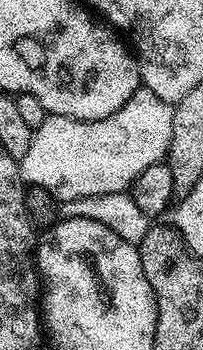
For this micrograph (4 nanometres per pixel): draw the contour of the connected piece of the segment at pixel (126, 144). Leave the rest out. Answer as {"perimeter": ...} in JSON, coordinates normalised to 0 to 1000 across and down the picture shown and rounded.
{"perimeter":[[[695,243],[665,257],[655,277],[635,277],[635,289],[616,289],[616,300],[576,311],[576,323],[537,323],[537,334],[345,340],[315,329],[236,326],[232,340],[167,366],[123,449],[89,457],[94,494],[118,526],[241,540],[241,551],[261,551],[271,569],[315,580],[399,563],[478,563],[517,551],[626,546],[695,506],[695,494],[734,483],[734,471],[818,457],[852,391],[857,320],[847,297],[793,289],[773,266]]]}

